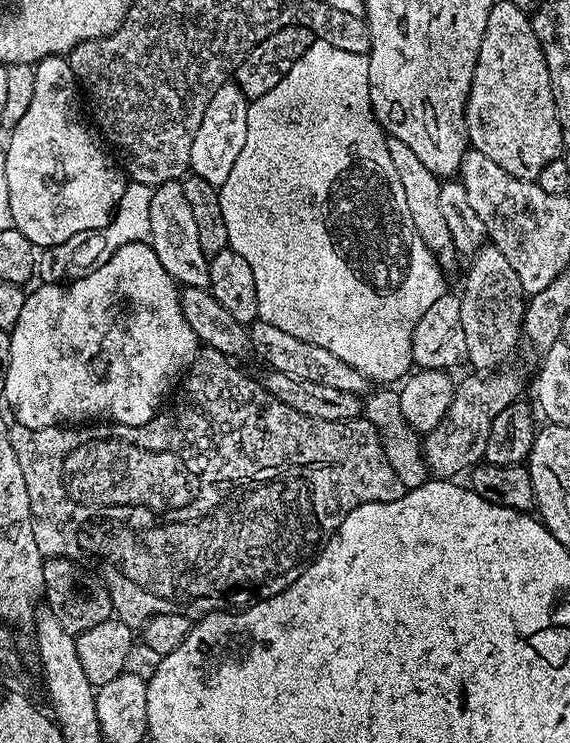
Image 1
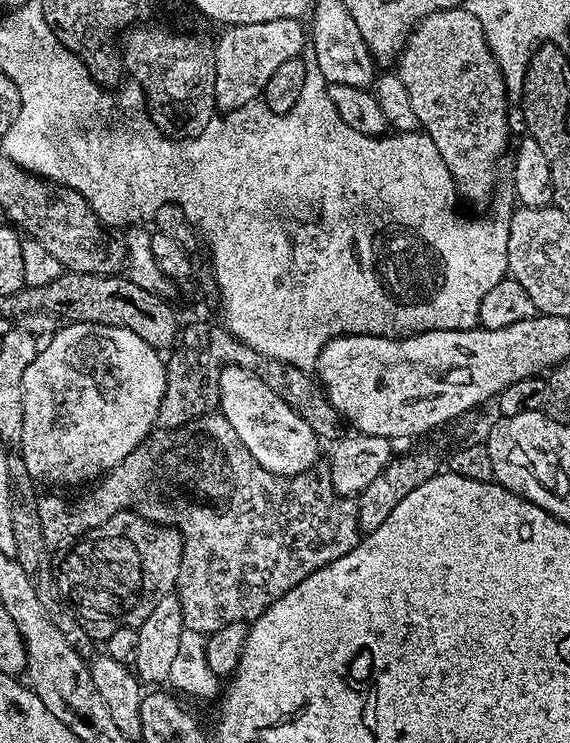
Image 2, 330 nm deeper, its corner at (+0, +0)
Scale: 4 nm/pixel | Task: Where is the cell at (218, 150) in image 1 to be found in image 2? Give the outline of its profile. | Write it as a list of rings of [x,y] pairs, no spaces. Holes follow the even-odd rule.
[[[299,19],[271,20],[270,22],[258,22],[257,24],[237,24],[229,27],[220,36],[220,41],[215,41],[215,53],[217,73],[215,75],[216,107],[224,112],[232,112],[253,103],[263,93],[266,82],[270,82],[270,74],[282,66],[284,60],[294,60],[301,55],[303,48],[306,48],[306,28],[300,25]]]

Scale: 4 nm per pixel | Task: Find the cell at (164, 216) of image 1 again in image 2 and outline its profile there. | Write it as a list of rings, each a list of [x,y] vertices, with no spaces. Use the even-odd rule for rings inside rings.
[[[229,364],[221,370],[218,411],[234,426],[234,434],[238,434],[242,446],[250,450],[254,462],[271,476],[304,476],[307,468],[315,466],[322,444],[314,430],[310,430],[307,422],[280,395],[270,390],[251,367]]]

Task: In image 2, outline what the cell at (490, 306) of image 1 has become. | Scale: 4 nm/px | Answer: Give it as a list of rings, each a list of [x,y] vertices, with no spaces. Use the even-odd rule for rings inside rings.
[[[467,7],[447,8],[441,12],[431,12],[424,20],[420,21],[415,28],[408,34],[408,40],[404,43],[404,48],[398,57],[398,75],[403,86],[410,96],[410,103],[414,106],[414,112],[417,114],[420,128],[423,135],[428,136],[434,146],[438,146],[438,154],[442,154],[442,162],[446,162],[446,170],[456,183],[456,190],[461,201],[469,200],[472,204],[480,204],[492,192],[492,171],[496,168],[496,163],[500,160],[500,155],[508,148],[508,99],[509,93],[506,91],[504,83],[504,73],[500,71],[498,62],[486,42],[486,34],[482,30],[482,22],[474,18],[474,14],[468,12]]]

